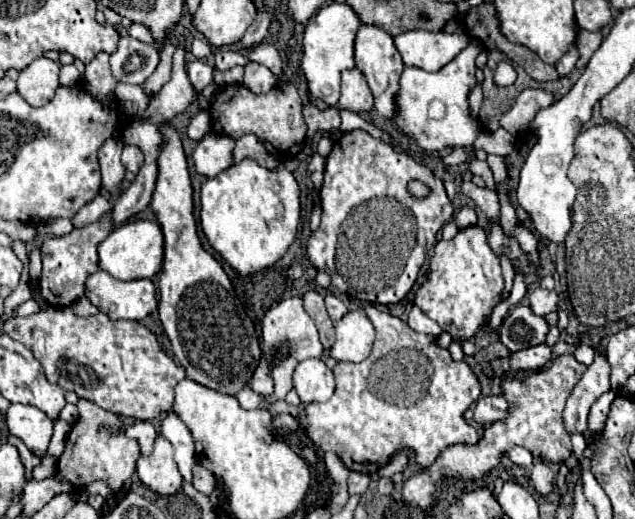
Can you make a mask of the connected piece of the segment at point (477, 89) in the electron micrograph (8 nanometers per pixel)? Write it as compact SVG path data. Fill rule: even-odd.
M477 83L469 95L469 105L471 105L471 115L477 117L477 111L479 111L479 105L483 101L483 91L481 91L481 83Z

